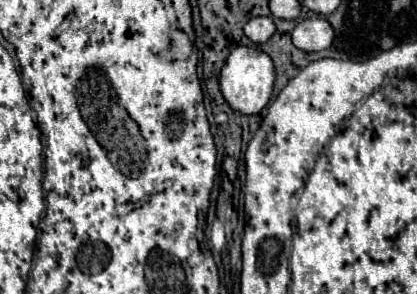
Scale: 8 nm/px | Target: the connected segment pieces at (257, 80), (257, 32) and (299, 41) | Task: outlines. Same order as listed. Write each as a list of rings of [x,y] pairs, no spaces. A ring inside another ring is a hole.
[[[236,47],[228,55],[228,59],[220,71],[220,91],[232,109],[236,109],[244,115],[254,115],[266,107],[266,103],[272,95],[272,89],[274,89],[274,77],[276,77],[274,63],[264,51],[260,51],[256,47]]]
[[[252,17],[246,25],[244,25],[244,35],[252,41],[252,43],[264,43],[272,37],[272,33],[276,31],[274,23],[270,17]]]
[[[324,17],[300,21],[292,31],[292,43],[302,51],[322,51],[332,45],[334,31]]]

